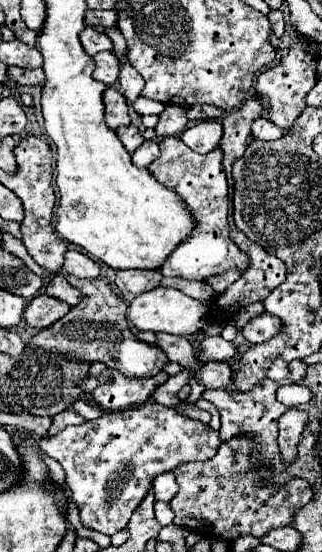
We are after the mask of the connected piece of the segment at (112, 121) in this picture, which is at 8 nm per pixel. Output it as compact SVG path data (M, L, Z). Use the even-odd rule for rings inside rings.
M107 87L105 89L103 103L105 103L105 123L111 129L117 129L121 125L129 125L127 101L125 101L125 97L115 87Z

